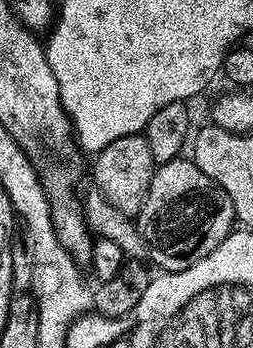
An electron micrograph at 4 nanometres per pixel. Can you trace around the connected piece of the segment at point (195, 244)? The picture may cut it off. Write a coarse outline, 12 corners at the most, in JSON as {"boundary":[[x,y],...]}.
{"boundary":[[190,158],[156,166],[137,222],[164,272],[209,257],[237,220]]}

